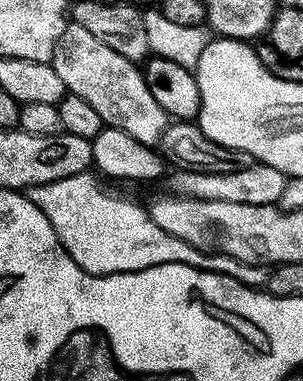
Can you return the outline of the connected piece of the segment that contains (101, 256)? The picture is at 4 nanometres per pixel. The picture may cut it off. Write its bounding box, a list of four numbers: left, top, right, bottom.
[26,170,267,286]

